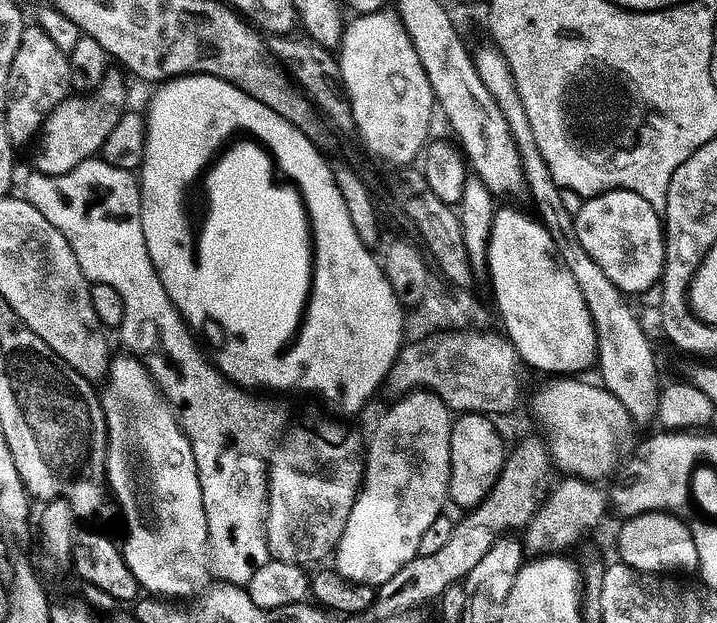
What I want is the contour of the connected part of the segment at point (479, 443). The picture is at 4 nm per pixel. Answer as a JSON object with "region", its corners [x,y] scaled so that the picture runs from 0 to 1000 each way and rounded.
{"region":[[[647,665],[632,679],[630,684],[630,766],[628,767],[628,787],[625,788],[629,807],[637,809],[646,819],[665,815],[683,793],[683,787],[695,774],[695,767],[703,753],[706,737],[706,717],[697,693],[692,689],[693,676],[675,665]]]}

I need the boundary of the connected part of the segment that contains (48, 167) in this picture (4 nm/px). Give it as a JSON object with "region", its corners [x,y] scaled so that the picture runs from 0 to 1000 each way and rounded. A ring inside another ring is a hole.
{"region":[[[98,157],[70,183],[70,189],[56,207],[50,238],[49,274],[57,283],[85,283],[98,279],[114,260],[132,257],[144,246],[145,231],[159,213],[173,183],[180,178],[181,169],[173,161],[148,161],[138,157],[120,164],[116,157]]]}

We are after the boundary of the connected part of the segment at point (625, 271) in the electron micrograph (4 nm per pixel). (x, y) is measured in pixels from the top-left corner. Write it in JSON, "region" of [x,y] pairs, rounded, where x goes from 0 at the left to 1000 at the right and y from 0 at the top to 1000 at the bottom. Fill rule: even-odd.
{"region":[[[847,308],[838,315],[816,319],[809,342],[802,342],[806,388],[817,408],[840,433],[856,459],[877,477],[890,478],[898,467],[922,454],[926,448],[926,416],[929,414],[929,363],[922,342],[883,308]]]}

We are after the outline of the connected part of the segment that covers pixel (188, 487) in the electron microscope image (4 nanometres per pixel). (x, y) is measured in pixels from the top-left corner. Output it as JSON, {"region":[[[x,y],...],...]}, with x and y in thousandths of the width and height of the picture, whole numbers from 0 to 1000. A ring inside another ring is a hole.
{"region":[[[181,568],[172,570],[163,570],[155,579],[148,604],[151,616],[139,629],[145,687],[151,693],[145,761],[155,798],[158,793],[176,838],[177,857],[170,870],[170,884],[183,920],[202,952],[227,963],[271,963],[289,952],[296,941],[298,907],[285,795],[269,717],[251,685],[244,657],[229,640],[202,586]]]}

